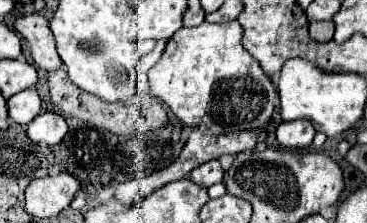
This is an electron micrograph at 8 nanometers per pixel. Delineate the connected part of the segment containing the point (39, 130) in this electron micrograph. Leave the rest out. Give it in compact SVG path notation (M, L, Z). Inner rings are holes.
M44 112L28 124L28 138L36 144L38 142L46 142L48 146L60 144L66 132L68 132L66 120L56 112Z

